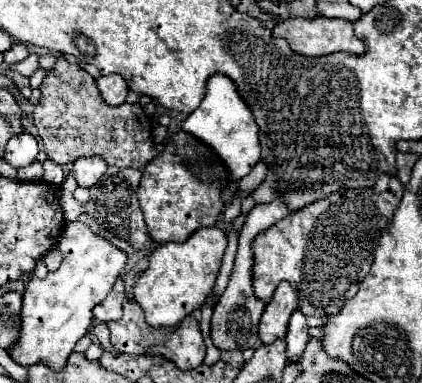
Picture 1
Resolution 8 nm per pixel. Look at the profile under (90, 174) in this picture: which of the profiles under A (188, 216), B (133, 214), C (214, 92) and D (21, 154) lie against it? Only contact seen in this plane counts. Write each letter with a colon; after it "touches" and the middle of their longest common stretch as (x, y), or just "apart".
A: apart
B: touches (100, 178)
C: apart
D: apart

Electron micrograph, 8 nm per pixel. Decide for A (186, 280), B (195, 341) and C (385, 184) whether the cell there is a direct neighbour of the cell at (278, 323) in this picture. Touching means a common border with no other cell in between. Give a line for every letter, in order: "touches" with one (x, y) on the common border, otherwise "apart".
A: apart
B: apart
C: touches (291, 288)

